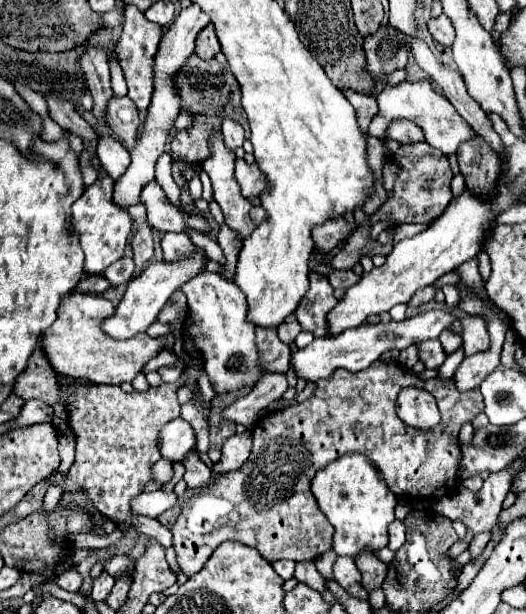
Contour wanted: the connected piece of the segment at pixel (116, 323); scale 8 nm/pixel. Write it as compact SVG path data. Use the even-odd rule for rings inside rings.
M197 248L189 258L183 258L179 262L151 262L139 276L135 276L127 284L127 290L125 290L121 302L115 306L113 316L103 320L101 330L115 340L127 340L139 332L145 332L157 320L157 314L161 312L161 308L165 306L169 296L179 286L183 286L189 278L199 274L203 264L205 264L205 252L201 248Z

